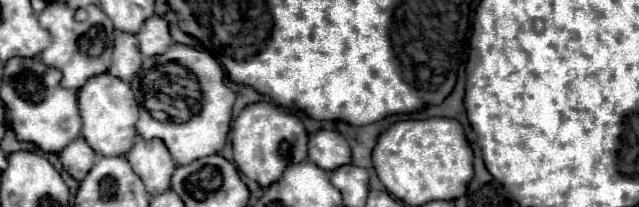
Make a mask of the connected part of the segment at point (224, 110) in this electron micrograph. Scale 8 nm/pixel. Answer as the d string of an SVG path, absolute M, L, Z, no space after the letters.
M172 45L168 49L168 53L156 57L156 63L168 63L168 61L176 61L180 65L184 65L186 69L190 69L202 89L204 95L204 103L202 103L202 111L198 115L194 115L190 121L186 123L174 123L174 121L156 121L150 117L150 113L140 105L140 119L136 123L136 131L144 137L144 139L162 139L164 145L168 145L168 151L172 153L172 159L176 161L176 165L188 165L200 157L218 153L228 137L230 131L230 117L232 117L232 105L234 105L234 93L230 87L224 85L224 71L220 67L220 63L204 49L194 49L188 45Z

